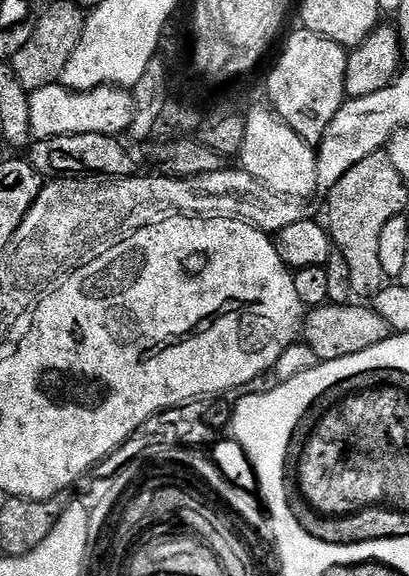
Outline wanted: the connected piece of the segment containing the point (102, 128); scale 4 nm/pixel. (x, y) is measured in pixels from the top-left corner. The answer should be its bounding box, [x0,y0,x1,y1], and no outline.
[30,83,134,140]

